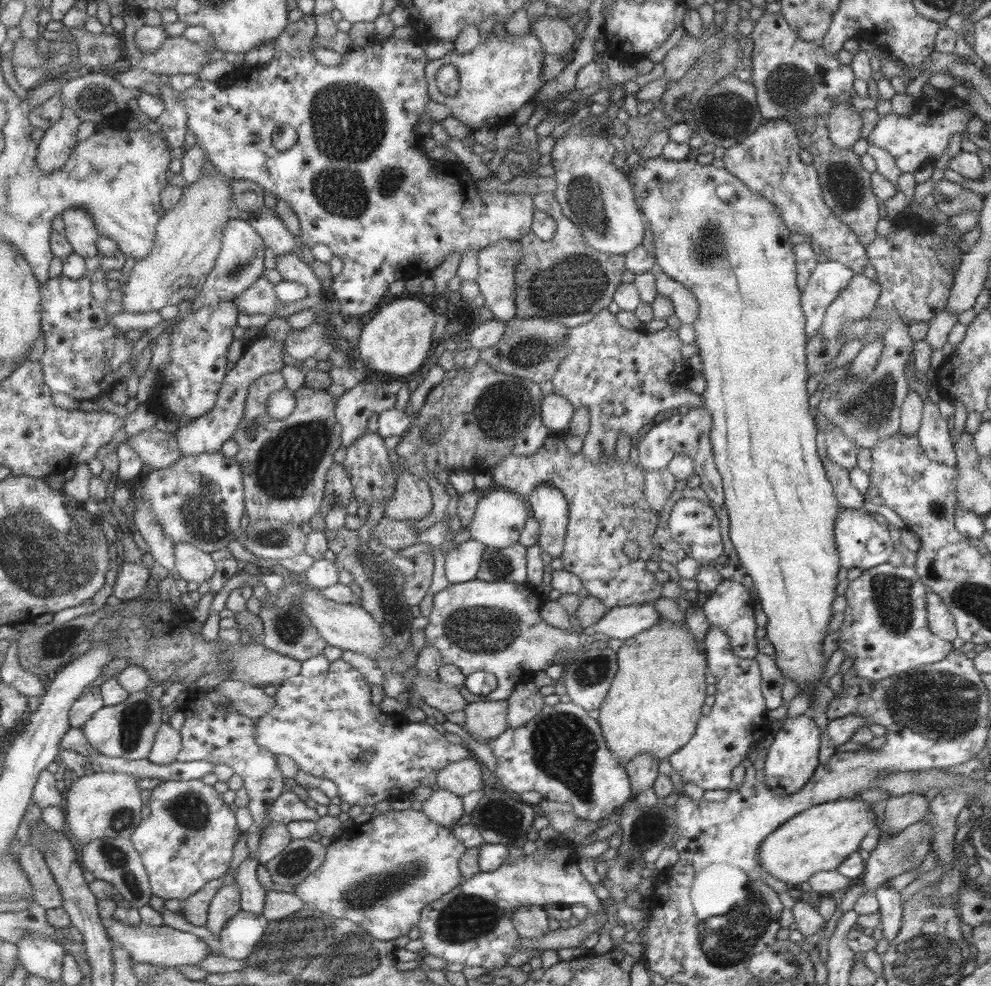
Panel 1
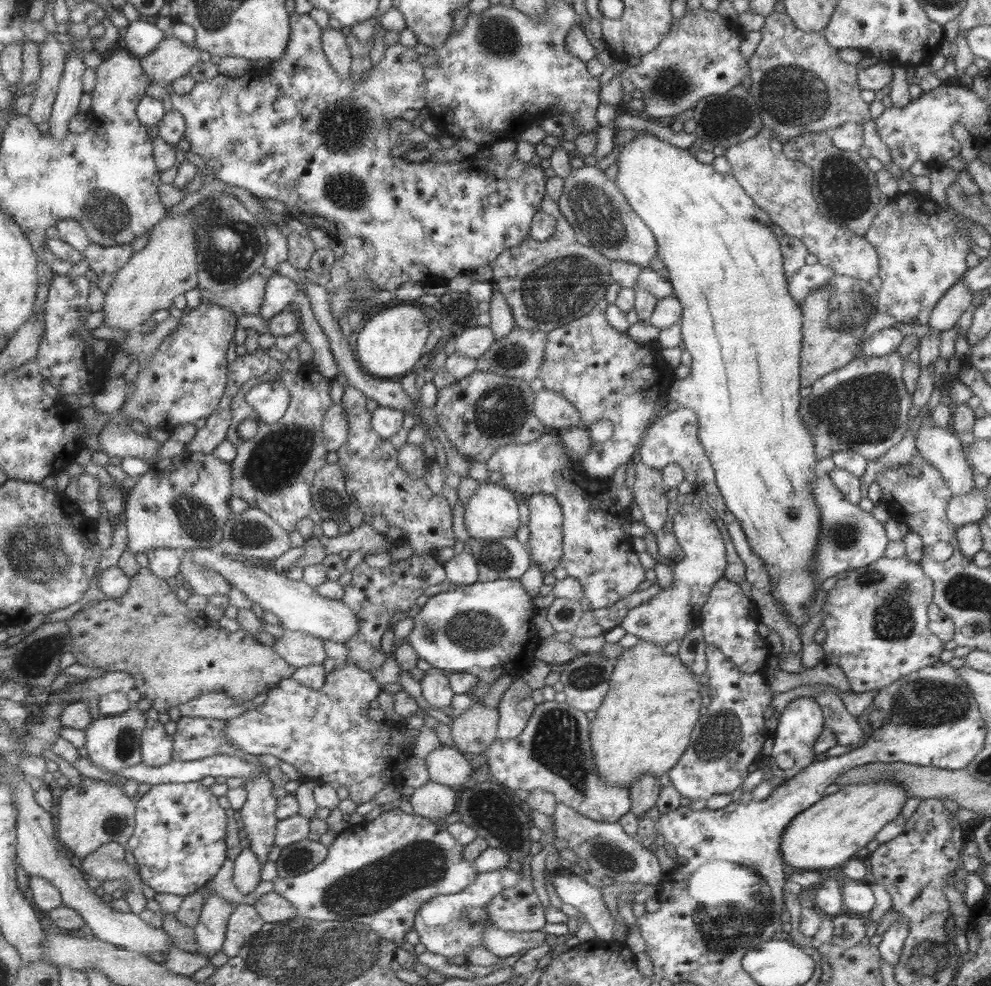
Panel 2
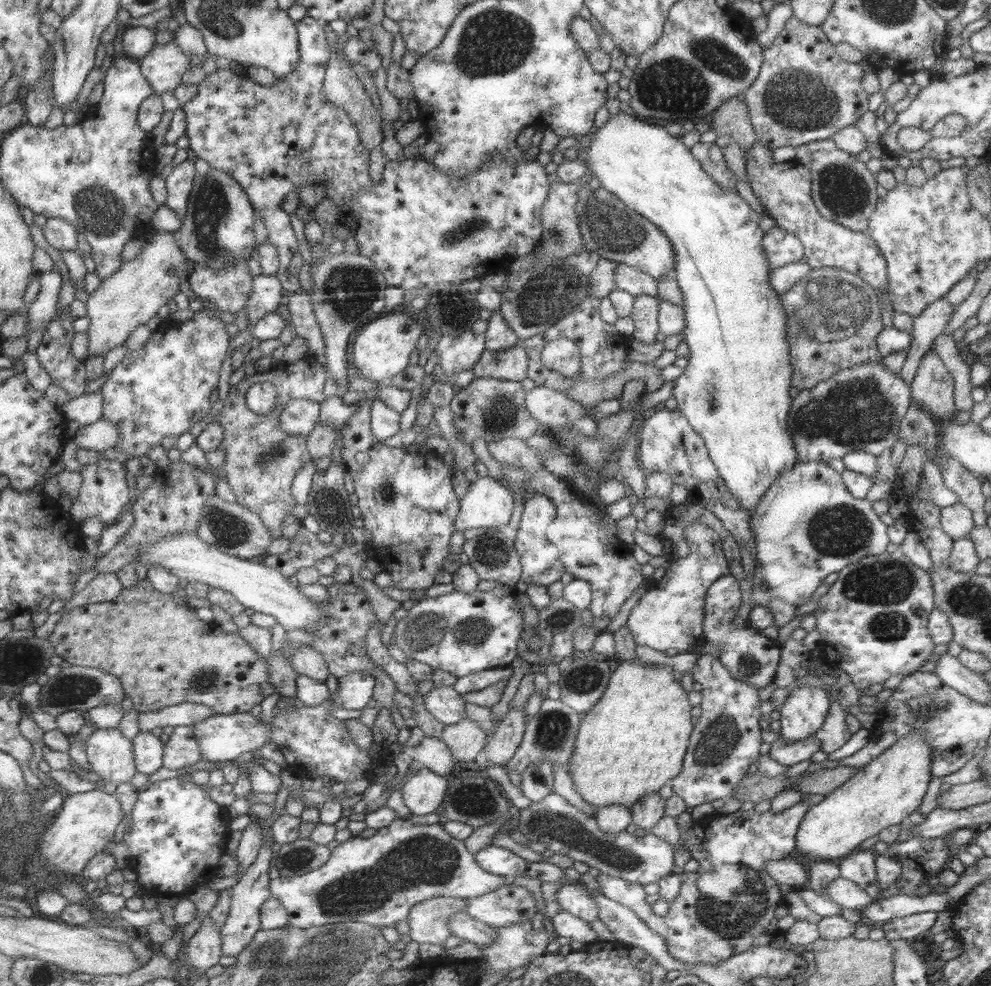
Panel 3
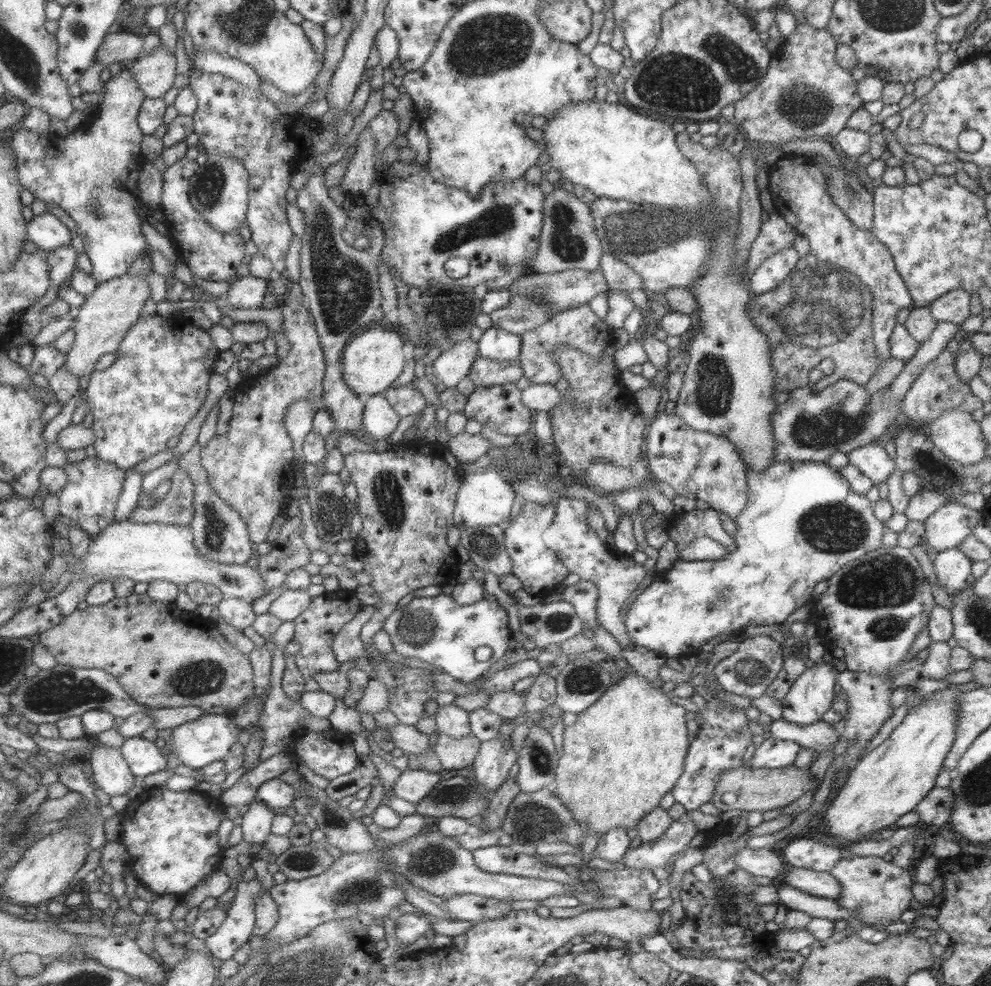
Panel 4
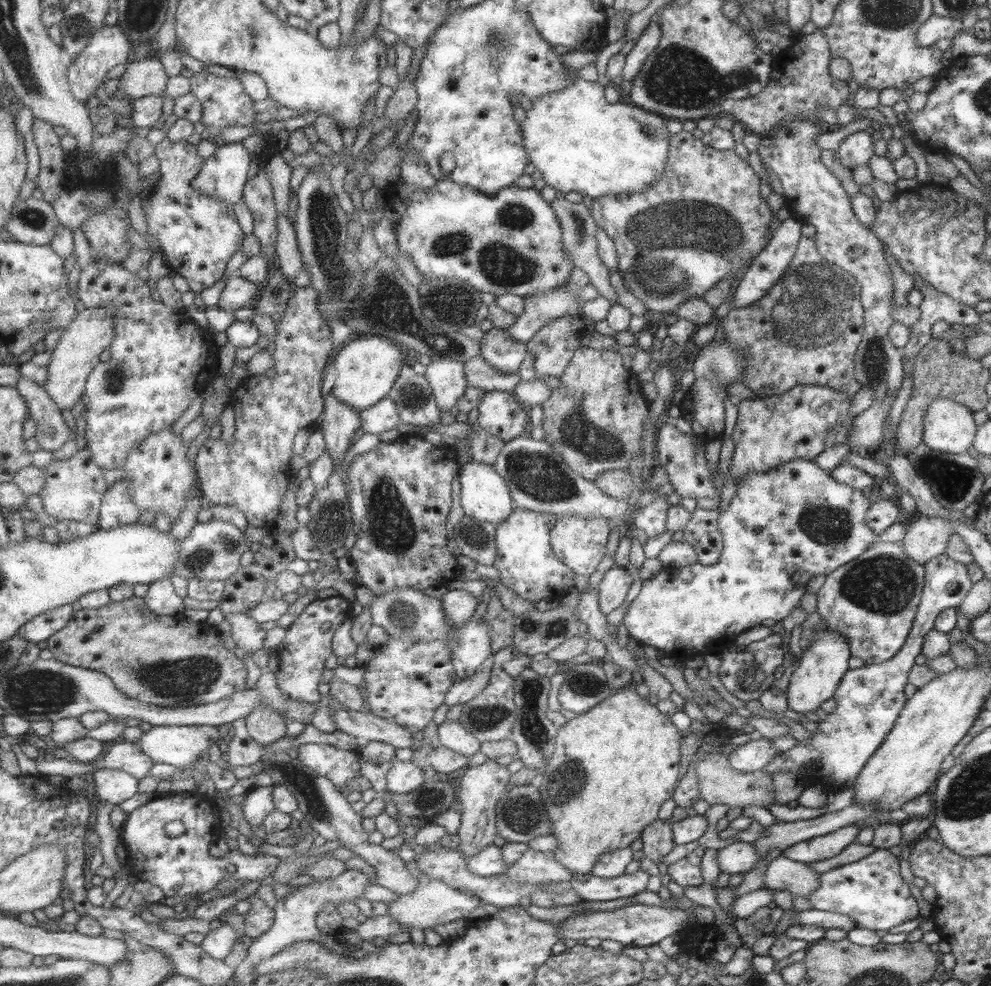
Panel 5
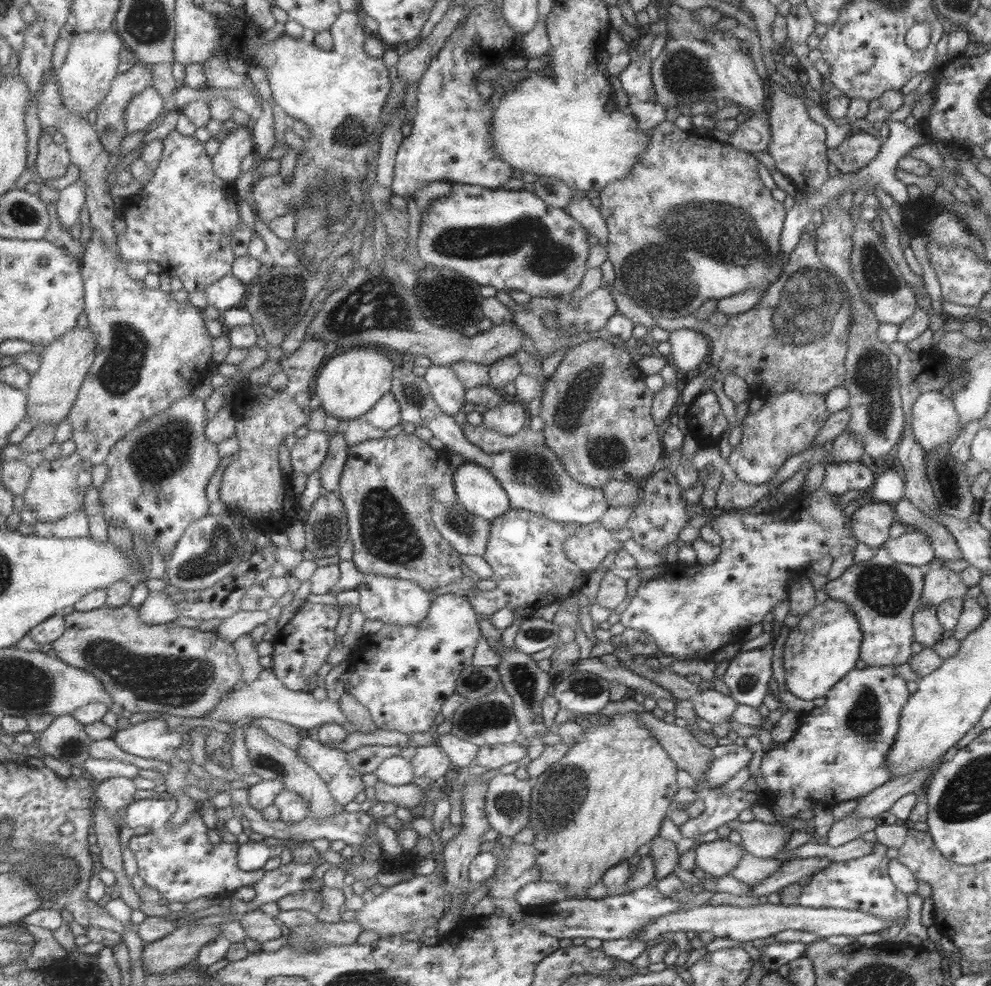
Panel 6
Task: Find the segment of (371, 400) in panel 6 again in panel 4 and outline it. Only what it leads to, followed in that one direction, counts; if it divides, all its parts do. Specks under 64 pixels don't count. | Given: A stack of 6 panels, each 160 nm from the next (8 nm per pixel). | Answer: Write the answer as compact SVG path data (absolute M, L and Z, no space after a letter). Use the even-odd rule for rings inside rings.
M377 323L376 328L365 330L352 339L344 355L344 377L347 384L360 395L382 393L403 370L403 352L405 342L399 338L398 326Z

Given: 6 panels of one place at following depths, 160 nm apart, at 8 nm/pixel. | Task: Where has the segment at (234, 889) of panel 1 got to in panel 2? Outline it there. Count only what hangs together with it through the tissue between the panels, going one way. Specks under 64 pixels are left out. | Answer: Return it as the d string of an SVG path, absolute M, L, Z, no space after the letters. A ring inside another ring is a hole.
M212 892L206 898L199 924L193 928L199 954L210 958L215 952L223 951L228 925L235 910L236 906L219 894Z

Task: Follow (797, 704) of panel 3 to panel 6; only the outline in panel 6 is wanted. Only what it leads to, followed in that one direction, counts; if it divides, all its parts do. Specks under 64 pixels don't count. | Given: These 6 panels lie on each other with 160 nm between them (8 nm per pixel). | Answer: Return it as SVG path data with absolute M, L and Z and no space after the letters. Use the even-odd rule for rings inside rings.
M832 598L826 599L821 605L814 605L807 614L800 614L798 618L798 625L790 629L783 647L784 682L786 690L793 696L800 700L813 701L825 697L826 691L855 666L859 658L862 634L856 616L851 614L844 602Z

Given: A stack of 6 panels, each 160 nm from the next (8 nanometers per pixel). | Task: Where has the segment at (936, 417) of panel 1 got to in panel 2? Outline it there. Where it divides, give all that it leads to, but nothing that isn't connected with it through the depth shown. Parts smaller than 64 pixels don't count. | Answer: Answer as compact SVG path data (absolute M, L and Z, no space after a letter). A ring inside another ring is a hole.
M924 416L920 421L915 438L918 454L932 468L939 470L951 496L969 494L975 488L972 470L965 460L958 436L948 428L935 426L931 417Z

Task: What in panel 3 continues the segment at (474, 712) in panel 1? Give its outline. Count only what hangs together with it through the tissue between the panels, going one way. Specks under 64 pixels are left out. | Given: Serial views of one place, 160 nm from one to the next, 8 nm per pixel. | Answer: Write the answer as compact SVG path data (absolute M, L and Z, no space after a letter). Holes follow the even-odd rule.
M465 716L453 724L445 725L439 739L450 748L455 762L478 761L482 748L489 739L485 728Z

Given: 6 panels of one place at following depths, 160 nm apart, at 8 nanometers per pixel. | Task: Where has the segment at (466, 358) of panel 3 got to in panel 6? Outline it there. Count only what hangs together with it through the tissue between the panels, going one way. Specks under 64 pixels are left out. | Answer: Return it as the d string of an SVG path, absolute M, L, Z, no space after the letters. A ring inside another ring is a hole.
M431 363L424 373L424 380L429 385L431 396L439 411L453 417L464 405L465 387L459 382L450 365Z

